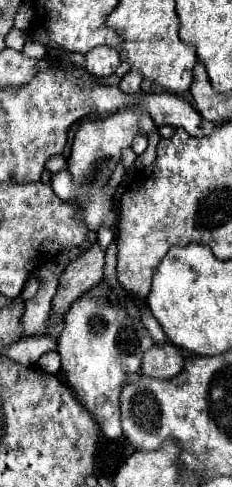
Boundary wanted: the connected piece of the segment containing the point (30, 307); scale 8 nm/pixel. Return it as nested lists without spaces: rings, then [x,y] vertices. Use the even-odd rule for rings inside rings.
[[[46,281],[40,283],[42,287],[38,293],[24,303],[24,313],[22,313],[22,333],[26,337],[38,335],[46,321],[50,319],[50,309],[52,309],[52,297],[56,293],[54,285],[48,285]]]

